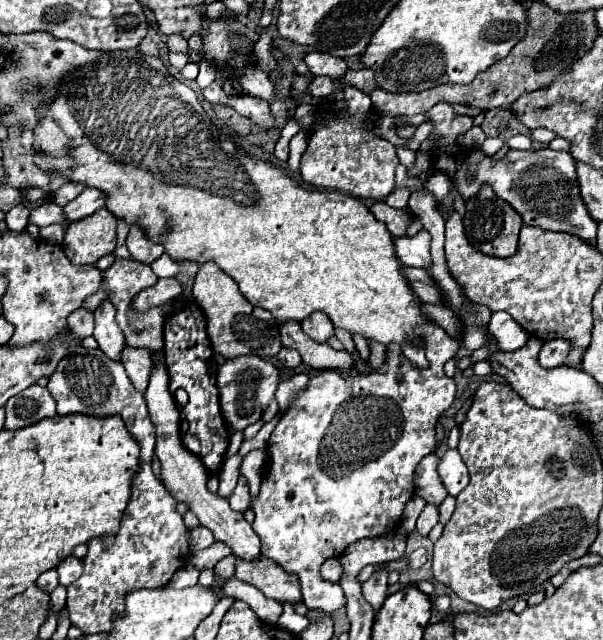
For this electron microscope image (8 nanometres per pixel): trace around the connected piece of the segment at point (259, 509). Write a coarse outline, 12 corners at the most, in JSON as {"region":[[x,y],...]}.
{"region":[[460,344],[428,368],[320,372],[268,440],[262,554],[304,604],[346,604],[320,564],[398,528],[454,402]]}

